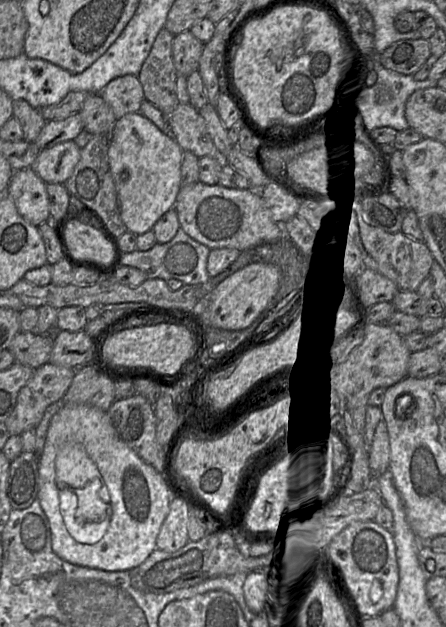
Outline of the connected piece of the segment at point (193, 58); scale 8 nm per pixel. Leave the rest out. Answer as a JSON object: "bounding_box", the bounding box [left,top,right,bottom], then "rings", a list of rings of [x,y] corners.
{"bounding_box":[172,30,204,76],"rings":[[[189,30],[174,36],[172,57],[178,75],[189,76],[198,70],[204,44]]]}

